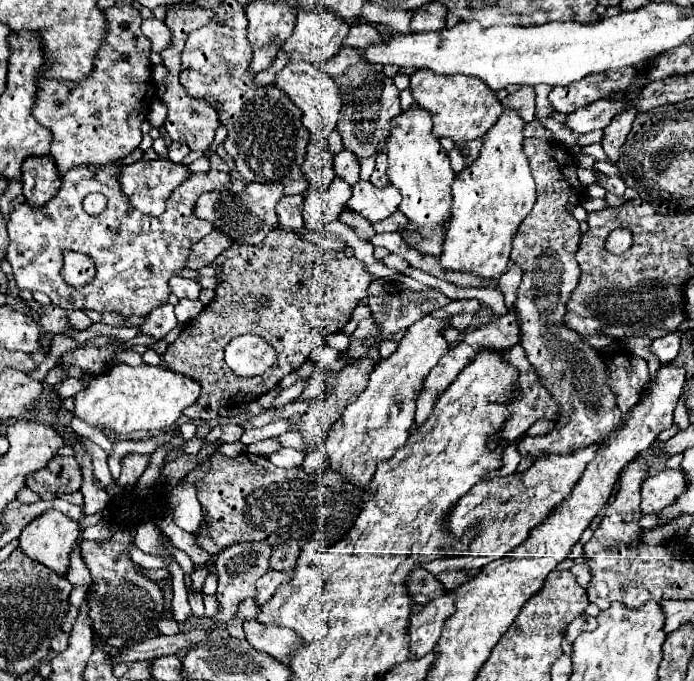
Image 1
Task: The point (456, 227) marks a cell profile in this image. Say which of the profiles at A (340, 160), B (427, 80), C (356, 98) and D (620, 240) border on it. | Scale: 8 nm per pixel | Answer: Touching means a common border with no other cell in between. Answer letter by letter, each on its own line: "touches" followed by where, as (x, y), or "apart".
A: apart
B: touches (494, 124)
C: apart
D: apart

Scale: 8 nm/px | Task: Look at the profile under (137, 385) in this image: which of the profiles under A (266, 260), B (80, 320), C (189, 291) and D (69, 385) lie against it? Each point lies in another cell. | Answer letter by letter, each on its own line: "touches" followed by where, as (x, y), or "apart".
A: touches (193, 380)
B: apart
C: apart
D: touches (78, 392)

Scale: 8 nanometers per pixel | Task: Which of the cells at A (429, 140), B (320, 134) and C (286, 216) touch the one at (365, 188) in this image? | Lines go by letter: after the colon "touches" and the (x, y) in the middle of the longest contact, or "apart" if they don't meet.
A: touches (400, 195)
B: apart
C: apart

